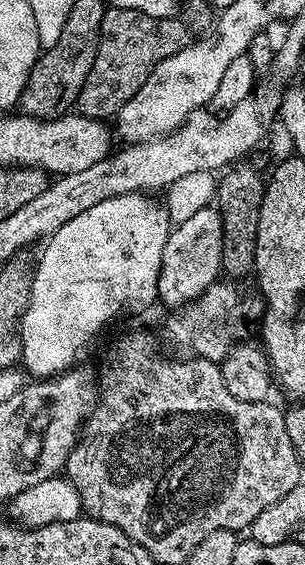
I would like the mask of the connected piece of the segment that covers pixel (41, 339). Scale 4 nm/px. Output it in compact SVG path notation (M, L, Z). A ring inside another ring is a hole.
M129 192L120 194L116 198L104 198L104 202L96 202L96 206L91 206L89 210L84 210L84 214L76 214L72 222L64 222L60 230L53 232L45 241L46 249L36 260L34 269L34 281L32 282L32 298L28 302L28 310L22 319L22 358L21 363L25 371L34 378L53 378L62 375L64 372L77 369L78 364L90 352L90 347L98 340L98 335L109 326L113 320L118 320L121 316L134 316L137 312L142 312L150 303L158 300L158 279L160 278L160 262L164 258L164 242L168 242L172 221L169 210L161 199L153 200L155 197L141 192Z

